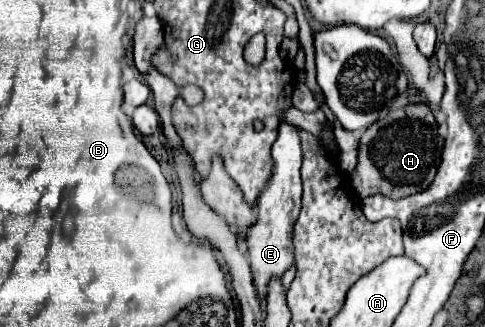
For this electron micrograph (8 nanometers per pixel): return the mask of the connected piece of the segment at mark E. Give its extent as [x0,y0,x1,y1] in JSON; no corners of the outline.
[248,123,302,303]

